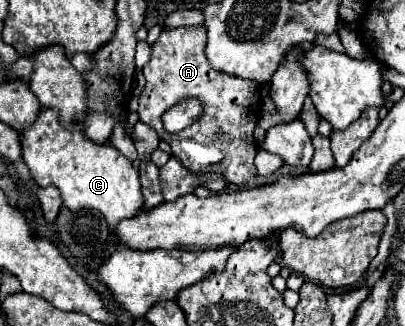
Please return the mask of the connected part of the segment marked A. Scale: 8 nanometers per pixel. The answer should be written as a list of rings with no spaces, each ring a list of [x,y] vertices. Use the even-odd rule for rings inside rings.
[[[204,26],[164,28],[160,38],[152,44],[150,62],[144,66],[146,86],[140,94],[138,114],[144,124],[156,128],[158,136],[170,144],[174,156],[178,156],[188,170],[222,174],[230,184],[242,186],[256,176],[254,156],[258,152],[258,144],[254,140],[254,126],[260,116],[260,84],[212,68],[204,48]],[[190,98],[196,98],[202,104],[200,118],[178,134],[166,132],[162,114],[174,108],[178,100]]]

